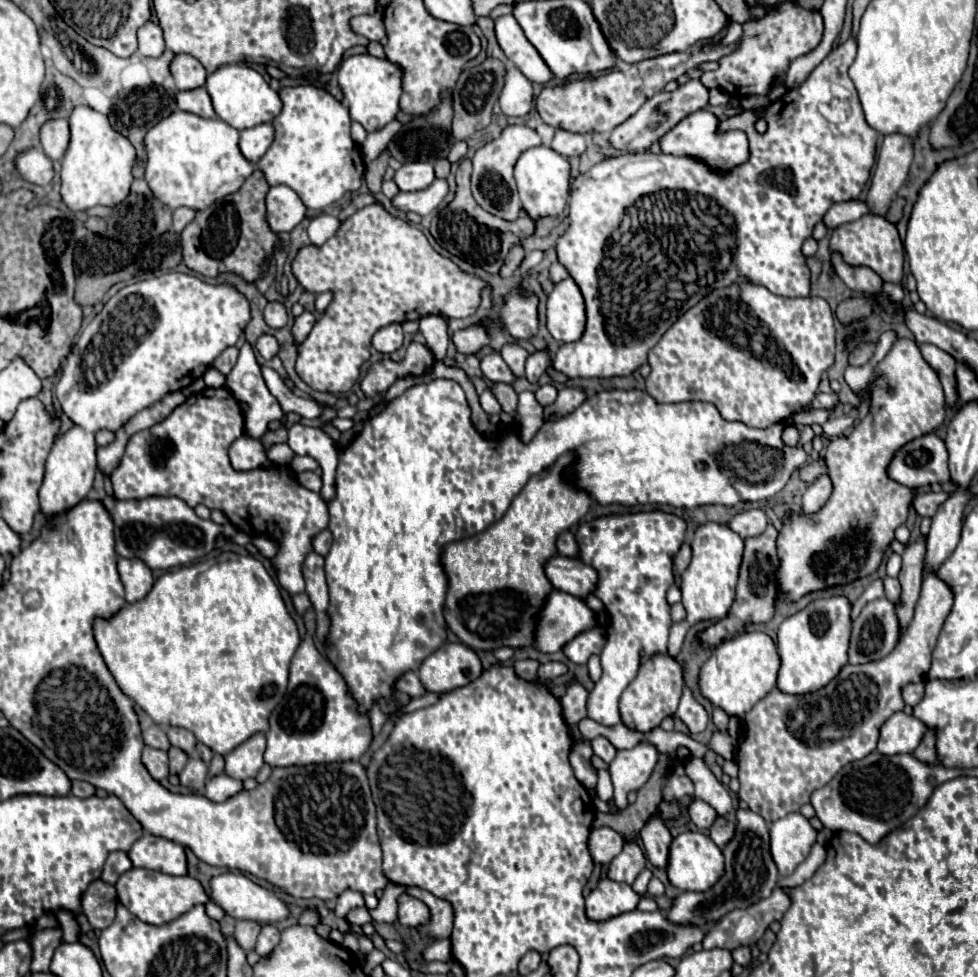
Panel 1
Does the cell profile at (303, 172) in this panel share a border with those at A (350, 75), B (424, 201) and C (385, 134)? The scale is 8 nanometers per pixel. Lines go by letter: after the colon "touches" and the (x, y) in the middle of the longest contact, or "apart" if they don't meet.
A: touches (348, 110)
B: apart
C: touches (362, 155)

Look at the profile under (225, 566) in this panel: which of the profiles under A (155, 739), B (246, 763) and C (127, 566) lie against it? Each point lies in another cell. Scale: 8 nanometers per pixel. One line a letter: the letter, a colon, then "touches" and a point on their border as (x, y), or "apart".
A: touches (158, 725)
B: touches (243, 742)
C: touches (142, 597)

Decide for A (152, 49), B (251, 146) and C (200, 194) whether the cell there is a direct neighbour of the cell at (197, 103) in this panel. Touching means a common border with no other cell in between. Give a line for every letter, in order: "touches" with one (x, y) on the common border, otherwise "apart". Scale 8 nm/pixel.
A: apart
B: apart
C: touches (196, 114)

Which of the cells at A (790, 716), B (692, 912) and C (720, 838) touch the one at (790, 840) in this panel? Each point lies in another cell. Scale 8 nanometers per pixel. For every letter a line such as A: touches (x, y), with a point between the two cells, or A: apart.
A: touches (784, 815)
B: touches (770, 853)
C: apart

